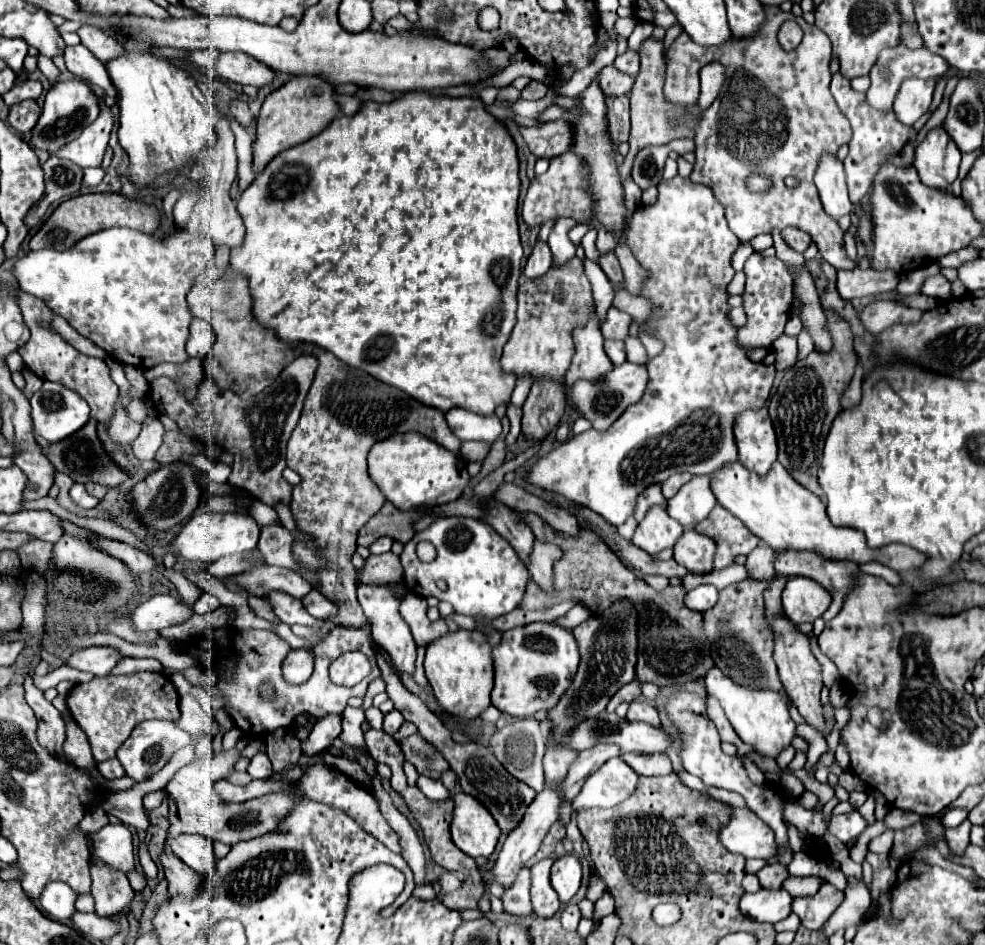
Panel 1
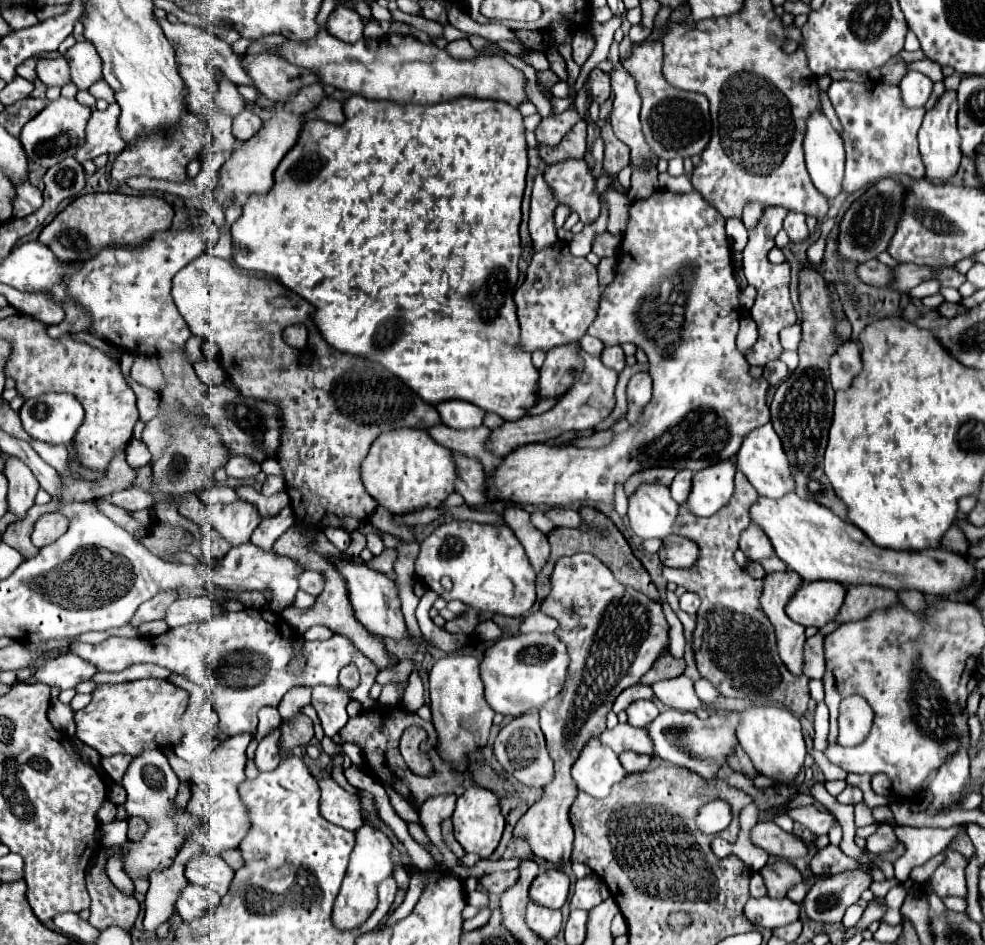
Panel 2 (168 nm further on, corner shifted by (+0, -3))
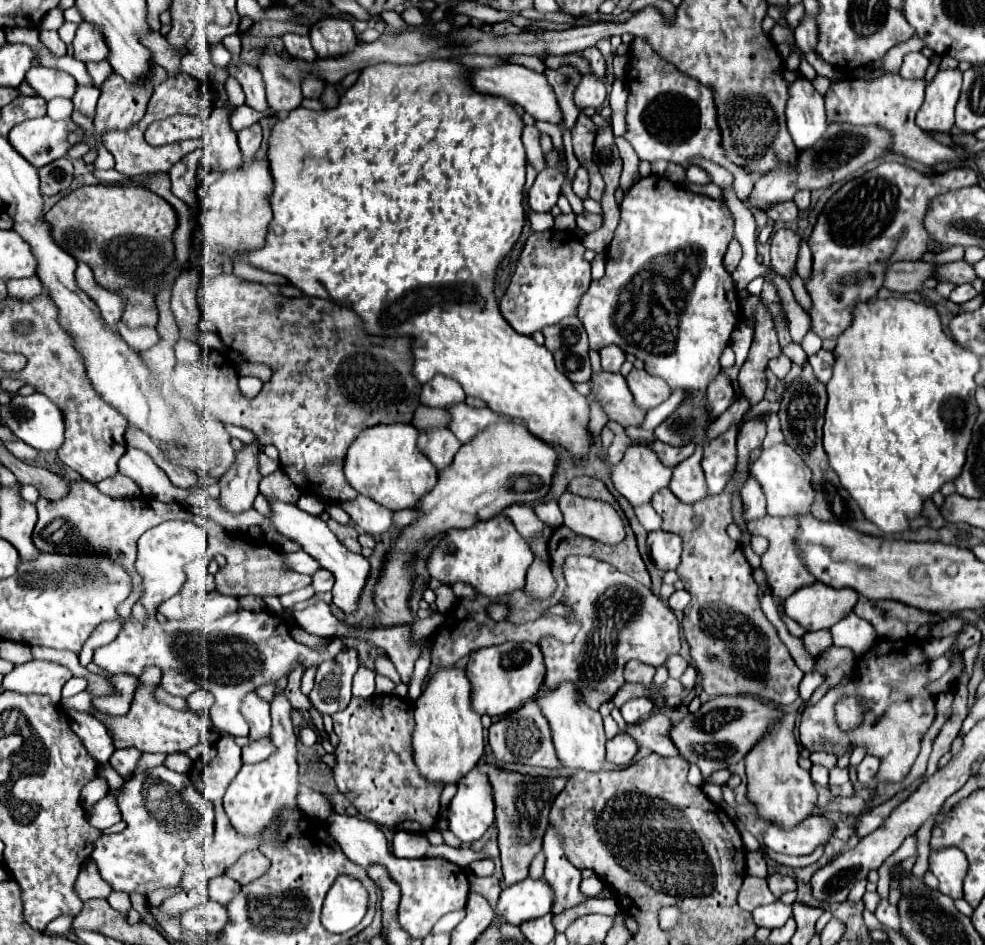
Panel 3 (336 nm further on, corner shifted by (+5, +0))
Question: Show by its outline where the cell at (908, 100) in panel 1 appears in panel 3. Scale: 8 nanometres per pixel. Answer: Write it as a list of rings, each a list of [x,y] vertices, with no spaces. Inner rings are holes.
[[[912,52],[912,54],[904,56],[902,68],[900,68],[900,76],[902,78],[908,78],[908,80],[924,78],[928,66],[930,66],[930,60],[926,56],[922,56],[920,52]]]

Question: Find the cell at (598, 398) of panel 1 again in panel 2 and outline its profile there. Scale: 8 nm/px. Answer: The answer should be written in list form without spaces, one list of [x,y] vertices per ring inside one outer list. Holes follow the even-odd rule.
[[[641,371],[629,379],[627,399],[629,399],[629,423],[635,423],[641,415],[641,411],[645,409],[645,405],[651,401],[651,377],[649,377],[649,373]]]

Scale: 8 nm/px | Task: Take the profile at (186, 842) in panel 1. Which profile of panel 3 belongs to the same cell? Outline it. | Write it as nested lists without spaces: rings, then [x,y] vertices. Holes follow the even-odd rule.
[[[220,874],[216,878],[212,878],[208,882],[208,896],[216,902],[220,902],[222,906],[228,904],[232,900],[232,896],[240,890],[240,884],[234,882],[232,878],[228,878],[226,874]]]

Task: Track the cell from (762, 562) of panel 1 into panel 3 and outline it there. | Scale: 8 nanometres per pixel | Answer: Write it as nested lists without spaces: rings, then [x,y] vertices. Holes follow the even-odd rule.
[[[750,476],[742,488],[742,502],[744,502],[744,524],[750,520],[760,520],[764,518],[766,512],[766,498],[762,494],[760,484]]]

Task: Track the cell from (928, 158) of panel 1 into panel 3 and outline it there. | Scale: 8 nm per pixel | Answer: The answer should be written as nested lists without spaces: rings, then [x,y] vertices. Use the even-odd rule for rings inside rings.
[[[940,70],[926,86],[926,100],[916,114],[916,124],[926,134],[950,134],[954,126],[954,106],[962,86],[962,72]]]

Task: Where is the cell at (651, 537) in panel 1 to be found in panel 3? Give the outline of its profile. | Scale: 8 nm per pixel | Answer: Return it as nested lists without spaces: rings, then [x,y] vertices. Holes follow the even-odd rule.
[[[630,446],[618,466],[612,470],[614,488],[634,506],[648,504],[652,496],[668,486],[672,470],[662,466],[646,446]]]

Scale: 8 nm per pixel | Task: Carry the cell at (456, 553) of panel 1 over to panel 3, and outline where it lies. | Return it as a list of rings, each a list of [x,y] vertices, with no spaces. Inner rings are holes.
[[[506,516],[476,522],[472,528],[450,530],[432,548],[426,570],[430,578],[440,580],[446,586],[456,582],[470,584],[478,594],[488,598],[504,598],[526,584],[526,570],[532,564],[534,554],[526,540],[516,532],[514,524]]]

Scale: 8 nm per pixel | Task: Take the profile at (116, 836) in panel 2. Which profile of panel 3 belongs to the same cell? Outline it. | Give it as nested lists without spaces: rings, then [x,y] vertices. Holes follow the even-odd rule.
[[[108,792],[92,810],[92,814],[88,814],[88,824],[98,828],[98,830],[106,830],[110,826],[114,826],[116,822],[120,822],[120,810],[116,804],[116,794]]]

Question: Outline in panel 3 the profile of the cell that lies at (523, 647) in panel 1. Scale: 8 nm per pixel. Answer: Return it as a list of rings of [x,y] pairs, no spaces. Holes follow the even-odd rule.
[[[504,642],[498,646],[476,650],[470,656],[466,672],[472,684],[472,708],[478,714],[502,716],[508,712],[516,712],[520,706],[524,706],[524,702],[536,696],[536,692],[544,682],[546,666],[544,666],[544,654],[538,644]]]

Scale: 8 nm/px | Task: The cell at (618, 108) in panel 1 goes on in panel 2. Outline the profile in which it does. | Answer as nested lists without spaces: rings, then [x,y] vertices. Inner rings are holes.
[[[609,123],[601,129],[601,139],[603,139],[603,143],[605,143],[603,169],[605,169],[607,173],[617,175],[623,167],[629,165],[629,147],[615,137],[615,133],[613,133],[613,129],[611,129]]]

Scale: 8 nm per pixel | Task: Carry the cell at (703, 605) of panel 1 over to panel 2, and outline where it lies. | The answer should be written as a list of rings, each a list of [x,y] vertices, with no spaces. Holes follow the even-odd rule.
[[[683,593],[683,595],[679,597],[679,607],[681,607],[681,611],[685,611],[685,613],[689,613],[689,615],[695,615],[697,609],[699,609],[699,605],[701,605],[701,601],[699,601],[699,597],[697,597],[695,593]]]

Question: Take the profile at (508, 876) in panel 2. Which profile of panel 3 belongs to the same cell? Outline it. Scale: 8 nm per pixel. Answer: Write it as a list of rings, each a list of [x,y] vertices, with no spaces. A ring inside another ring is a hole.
[[[484,858],[484,860],[476,860],[470,864],[470,870],[476,874],[476,876],[492,876],[494,874],[494,862],[490,858]]]

